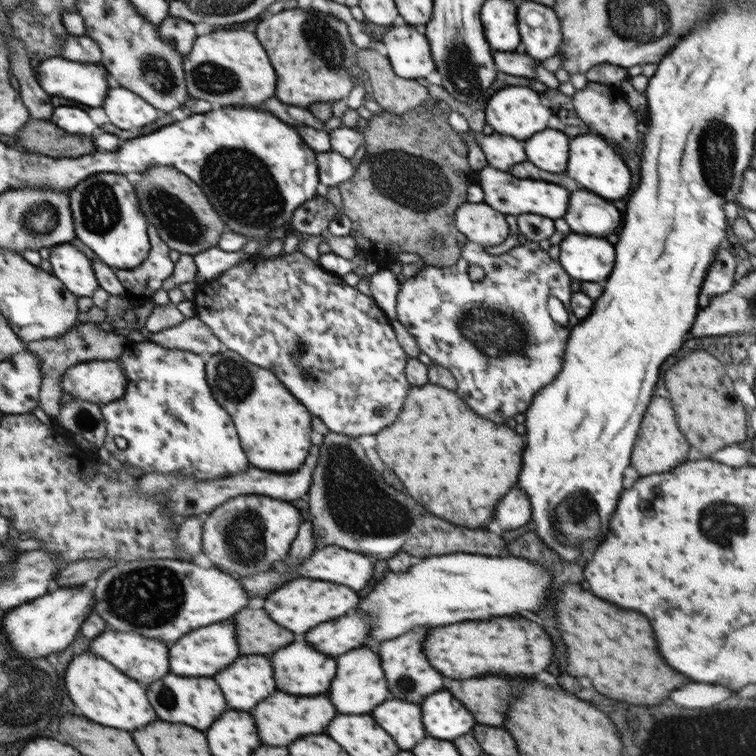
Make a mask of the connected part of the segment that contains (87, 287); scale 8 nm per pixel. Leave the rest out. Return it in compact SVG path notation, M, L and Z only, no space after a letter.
M64 243L52 247L49 260L54 274L77 297L91 297L98 289L98 280L94 276L90 260L74 245Z

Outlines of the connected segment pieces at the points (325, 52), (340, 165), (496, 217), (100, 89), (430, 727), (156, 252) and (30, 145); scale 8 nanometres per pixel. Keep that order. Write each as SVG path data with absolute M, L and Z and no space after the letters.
M284 10L284 12L272 14L270 18L262 20L254 34L262 42L264 50L268 52L268 58L270 58L276 74L278 74L276 96L280 102L306 108L319 102L334 103L336 100L346 99L349 96L354 86L350 80L349 69L354 62L357 62L357 52L349 34L349 27L342 20L321 11Z
M318 152L316 154L319 182L331 187L350 180L356 172L355 161L337 154L336 152Z
M466 201L456 209L454 222L468 241L483 247L496 246L504 242L509 234L505 215L486 203Z
M60 56L48 58L38 64L37 77L39 85L50 96L62 96L74 100L88 108L100 108L105 104L109 89L113 83L111 76L102 63L81 63Z
M440 688L422 701L422 722L426 734L438 740L454 740L464 736L476 725L474 714L470 714L446 688Z
M152 224L150 226L150 256L136 269L118 270L120 282L126 288L127 295L152 297L162 287L166 278L172 276L175 263L170 259L171 247L160 240L161 235Z
M34 120L26 124L18 134L18 141L34 153L52 158L78 158L98 153L92 137L68 134L52 122Z

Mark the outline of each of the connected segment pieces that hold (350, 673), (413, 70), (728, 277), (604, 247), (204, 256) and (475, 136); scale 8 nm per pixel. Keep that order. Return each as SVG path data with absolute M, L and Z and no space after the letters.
M360 647L342 654L336 658L338 670L336 676L328 688L328 698L334 704L336 712L342 714L368 714L378 704L382 704L388 698L388 686L386 686L386 674L380 664L380 656L370 648Z
M405 23L401 26L388 29L383 35L381 42L386 47L388 60L392 66L393 72L404 79L426 80L426 77L436 71L436 63L432 59L431 49L425 34L420 34L417 30Z
M726 245L716 250L716 258L708 268L710 270L706 272L698 300L698 306L702 309L706 308L714 297L729 292L736 283L734 279L737 269L736 259Z
M571 232L565 235L559 246L559 263L576 280L602 282L614 268L615 248L604 238Z
M213 247L193 255L193 258L194 262L196 262L196 268L198 268L194 281L198 284L211 281L222 274L224 270L228 270L236 263L240 263L242 259L248 258L248 255L242 250L226 252L220 247Z
M472 129L470 132L458 132L458 135L464 142L476 140L484 155L486 155L487 164L498 170L509 171L512 165L526 160L524 144L516 138L502 136L502 134L496 132L486 135Z

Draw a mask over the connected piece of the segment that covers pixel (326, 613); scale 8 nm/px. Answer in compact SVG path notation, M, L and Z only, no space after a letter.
M298 578L298 580L288 582L286 586L278 588L276 592L272 592L264 600L264 610L280 626L290 628L296 634L304 634L320 622L328 622L328 620L344 616L350 608L356 608L356 604L360 603L360 600L361 598L356 596L356 592L346 586L338 586L332 582L318 582L318 580L310 580L310 578Z

